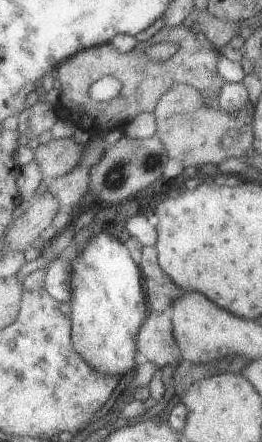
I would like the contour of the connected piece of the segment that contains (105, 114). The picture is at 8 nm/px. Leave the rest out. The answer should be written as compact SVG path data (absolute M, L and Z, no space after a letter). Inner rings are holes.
M165 24L147 40L138 41L127 53L116 50L116 45L109 42L82 49L61 62L61 65L56 68L56 75L61 83L58 97L61 105L70 109L71 120L69 121L76 129L87 131L90 137L102 138L108 131L121 129L136 115L152 113L157 100L175 82L193 86L210 108L218 109L218 91L224 84L216 68L216 61L219 58L218 50L211 42L208 42L201 30L192 34L189 27L181 24L176 26ZM157 42L176 42L178 48L164 62L146 58L143 53L144 48ZM108 75L115 76L122 83L120 93L108 102L92 100L89 95L91 86Z

